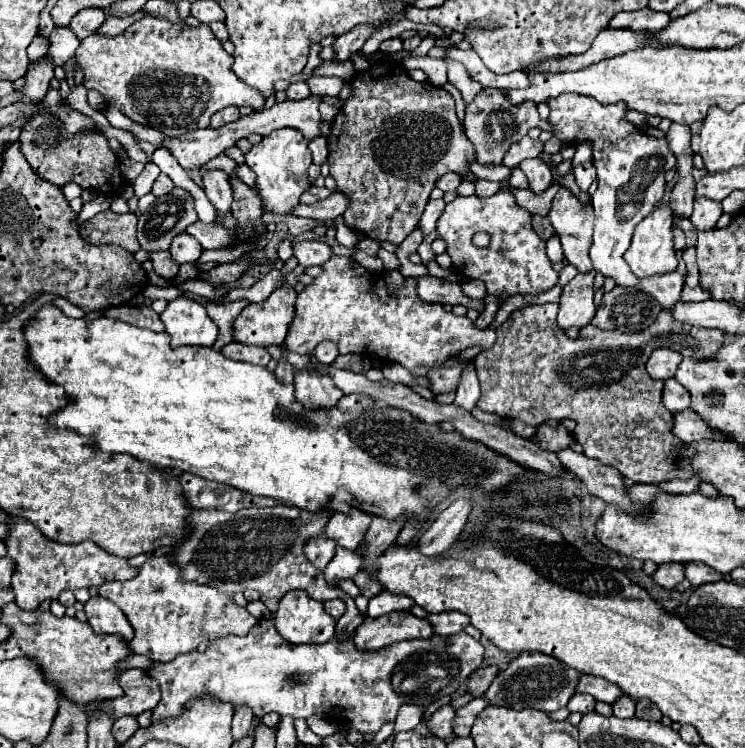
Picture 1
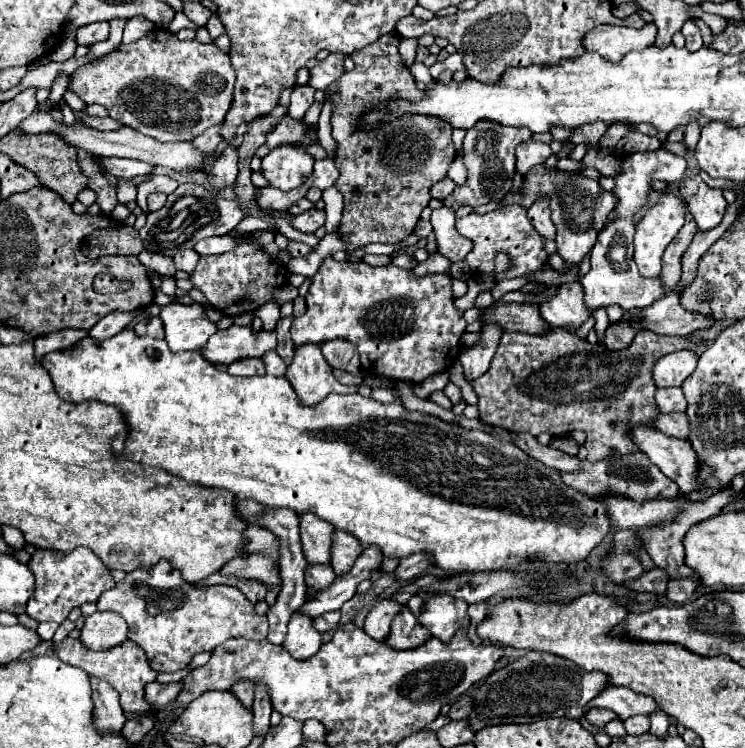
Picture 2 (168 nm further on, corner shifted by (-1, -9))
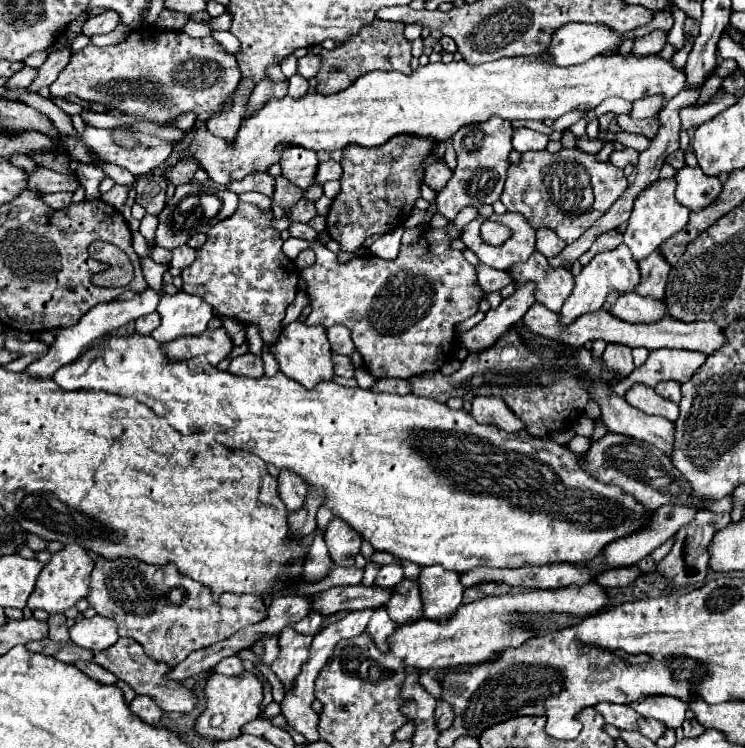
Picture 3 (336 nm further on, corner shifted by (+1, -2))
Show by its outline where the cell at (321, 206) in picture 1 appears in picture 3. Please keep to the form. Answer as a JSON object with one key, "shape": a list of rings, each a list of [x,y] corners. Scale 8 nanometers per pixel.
{"shape":[[[299,199],[299,201],[291,207],[291,211],[289,211],[289,219],[295,221],[295,223],[307,223],[307,221],[311,221],[315,215],[317,215],[315,203],[311,203],[311,201],[307,201],[307,199]]]}

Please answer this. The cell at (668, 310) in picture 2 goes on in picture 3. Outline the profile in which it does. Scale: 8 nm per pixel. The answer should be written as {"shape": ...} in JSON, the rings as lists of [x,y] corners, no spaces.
{"shape":[[[623,293],[609,313],[629,323],[649,323],[657,321],[657,317],[665,317],[665,303],[653,301],[651,297],[641,297],[637,293]]]}

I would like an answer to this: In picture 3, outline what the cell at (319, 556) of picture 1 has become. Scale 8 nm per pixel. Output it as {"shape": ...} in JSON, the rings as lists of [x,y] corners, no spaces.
{"shape":[[[281,469],[281,473],[279,473],[279,497],[291,513],[301,509],[305,495],[307,495],[307,483],[301,481],[301,477],[297,477],[297,473]]]}

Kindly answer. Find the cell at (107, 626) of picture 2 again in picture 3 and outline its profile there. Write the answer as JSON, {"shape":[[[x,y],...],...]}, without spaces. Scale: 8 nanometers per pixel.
{"shape":[[[95,615],[91,619],[83,617],[69,629],[71,641],[83,649],[91,651],[103,651],[117,643],[117,623],[113,619],[105,619],[101,615]]]}

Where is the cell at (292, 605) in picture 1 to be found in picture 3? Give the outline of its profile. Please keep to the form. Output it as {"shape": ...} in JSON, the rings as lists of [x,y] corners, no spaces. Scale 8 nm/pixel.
{"shape":[[[293,627],[279,633],[279,657],[271,663],[271,669],[281,679],[285,691],[293,687],[301,665],[309,657],[311,639],[311,635],[299,635]]]}

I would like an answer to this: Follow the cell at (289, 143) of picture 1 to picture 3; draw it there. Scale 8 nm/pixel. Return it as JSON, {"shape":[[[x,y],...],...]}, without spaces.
{"shape":[[[281,149],[283,159],[281,159],[281,171],[283,177],[287,177],[291,183],[299,185],[301,189],[307,189],[315,185],[315,173],[317,173],[317,153],[307,151],[307,149]]]}

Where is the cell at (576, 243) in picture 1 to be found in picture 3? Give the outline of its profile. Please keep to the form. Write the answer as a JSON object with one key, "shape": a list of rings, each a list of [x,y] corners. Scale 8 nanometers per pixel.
{"shape":[[[577,147],[557,153],[527,151],[521,153],[519,163],[509,165],[501,203],[507,211],[521,213],[535,231],[549,227],[565,243],[573,243],[623,195],[625,187],[623,169],[611,161],[599,161],[597,153],[585,153]]]}

